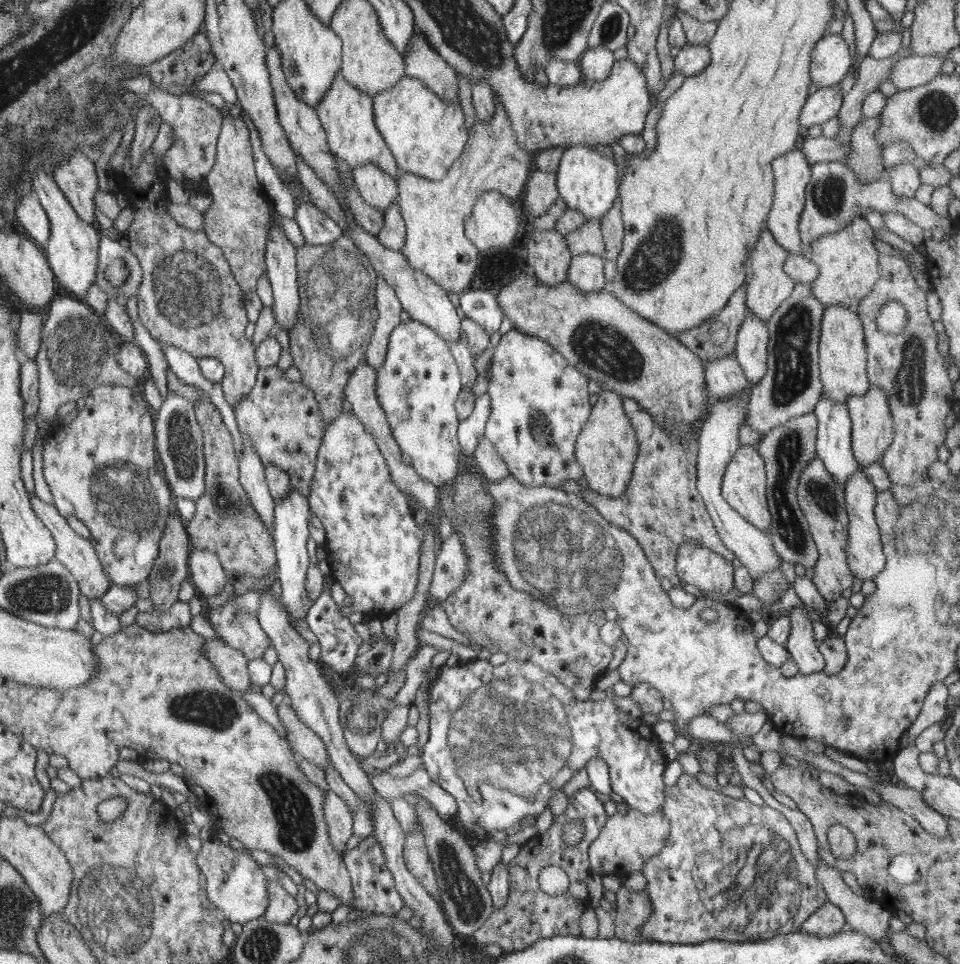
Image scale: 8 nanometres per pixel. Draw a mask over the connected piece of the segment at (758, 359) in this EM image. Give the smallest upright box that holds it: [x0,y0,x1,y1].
[735,313,768,385]

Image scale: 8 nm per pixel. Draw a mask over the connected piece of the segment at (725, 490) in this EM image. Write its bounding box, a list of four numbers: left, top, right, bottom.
[721,445,771,532]

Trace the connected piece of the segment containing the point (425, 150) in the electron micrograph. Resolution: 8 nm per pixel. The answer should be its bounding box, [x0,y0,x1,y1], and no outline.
[373,76,470,180]

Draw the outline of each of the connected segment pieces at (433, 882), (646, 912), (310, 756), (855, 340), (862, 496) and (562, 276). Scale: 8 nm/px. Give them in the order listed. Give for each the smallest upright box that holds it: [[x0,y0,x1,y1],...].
[[403,832,441,905],[615,886,653,943],[277,698,331,769],[819,305,871,403],[845,466,885,581],[526,228,572,285]]

